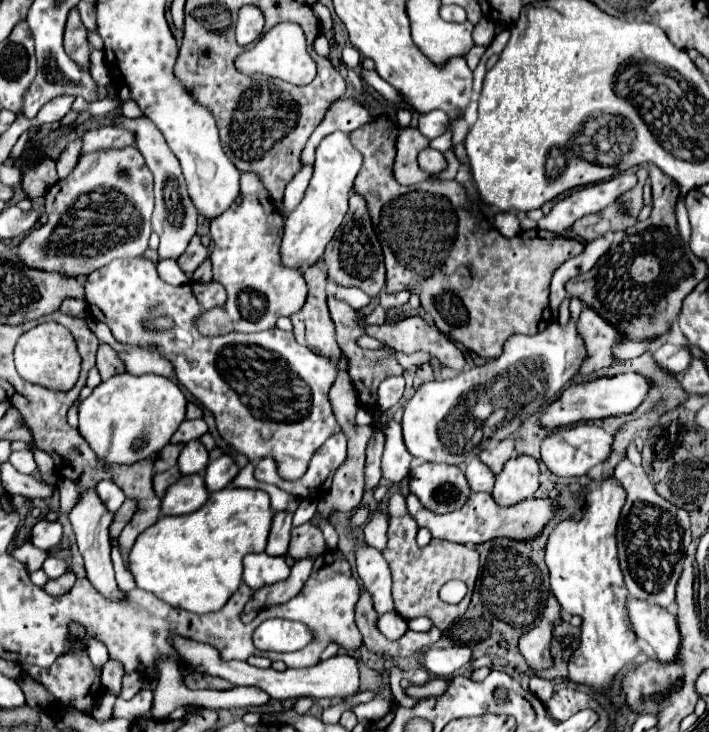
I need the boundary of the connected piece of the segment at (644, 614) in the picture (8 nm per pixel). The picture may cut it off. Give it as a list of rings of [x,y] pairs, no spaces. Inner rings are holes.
[[[628,598],[626,608],[640,649],[645,654],[655,655],[655,660],[672,662],[680,648],[676,616],[658,604],[636,598]]]

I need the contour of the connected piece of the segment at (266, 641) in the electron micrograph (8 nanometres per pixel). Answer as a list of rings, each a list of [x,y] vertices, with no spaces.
[[[266,620],[254,632],[254,646],[258,650],[274,650],[274,652],[294,652],[304,648],[314,640],[314,634],[306,624],[298,624],[292,620]]]

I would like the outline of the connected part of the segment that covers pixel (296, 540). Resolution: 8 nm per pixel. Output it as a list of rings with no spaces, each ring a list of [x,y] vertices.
[[[306,522],[292,530],[292,540],[290,540],[290,548],[288,548],[288,554],[292,558],[300,560],[304,556],[320,556],[327,549],[324,536],[316,526]]]

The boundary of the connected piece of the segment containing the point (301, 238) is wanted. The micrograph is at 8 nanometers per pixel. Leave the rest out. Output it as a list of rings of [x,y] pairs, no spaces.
[[[332,132],[328,134],[320,146],[316,148],[316,162],[314,174],[310,184],[300,200],[300,204],[286,216],[284,238],[282,238],[282,262],[290,268],[310,266],[322,258],[326,244],[332,240],[334,232],[338,230],[346,210],[348,210],[348,194],[354,186],[354,178],[362,166],[362,156],[350,144],[346,132]]]

